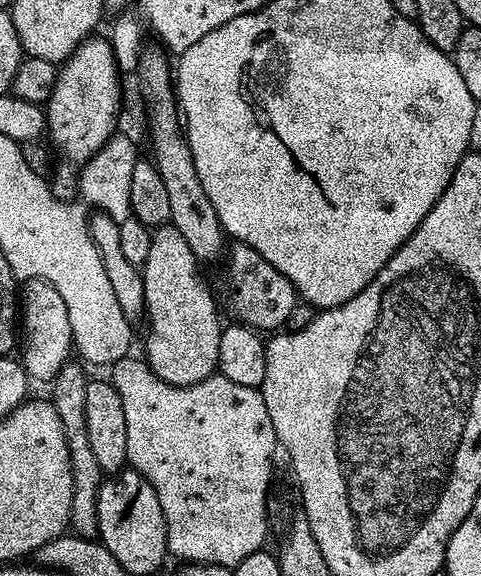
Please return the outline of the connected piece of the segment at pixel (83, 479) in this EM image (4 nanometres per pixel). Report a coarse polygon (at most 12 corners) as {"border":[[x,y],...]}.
{"border":[[85,365],[50,384],[70,450],[70,528],[98,533],[102,473],[86,434]]}

